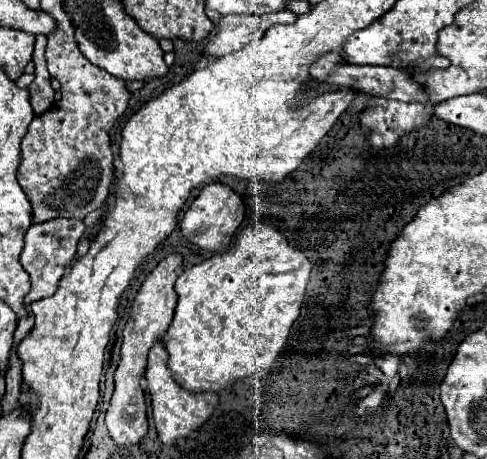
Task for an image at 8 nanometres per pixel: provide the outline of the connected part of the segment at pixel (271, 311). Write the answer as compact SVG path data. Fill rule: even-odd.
M254 224L254 226L244 228L242 232L238 232L236 242L234 242L232 248L228 248L224 252L216 252L214 256L202 260L200 264L194 264L190 268L184 268L182 274L178 276L178 280L176 280L176 286L174 286L176 292L178 292L178 304L176 304L176 310L174 310L174 320L172 320L170 328L164 334L164 348L168 350L168 368L172 372L172 378L182 388L186 388L190 392L202 392L202 390L206 390L206 392L220 392L226 386L230 386L232 380L236 380L236 378L254 376L254 374L266 376L268 370L270 370L270 366L278 358L280 350L284 348L294 320L300 316L300 308L302 308L302 302L304 302L304 292L306 292L306 284L310 280L310 272L312 272L312 262L300 250L294 250L288 244L288 240L284 238L284 234L278 232L270 224Z

